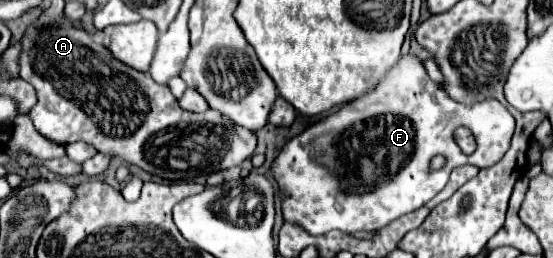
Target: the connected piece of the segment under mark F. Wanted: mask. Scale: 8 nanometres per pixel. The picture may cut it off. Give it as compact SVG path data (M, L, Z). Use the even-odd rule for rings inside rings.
M412 52L404 54L398 64L386 74L384 82L376 90L364 94L352 104L328 114L324 120L306 128L302 134L294 136L272 162L270 172L282 192L282 216L304 228L312 236L328 234L330 230L340 230L346 234L358 230L380 230L392 220L418 210L428 200L432 200L448 182L452 168L474 164L478 168L488 168L496 164L508 150L514 132L514 116L498 100L480 100L476 104L460 104L452 100L440 84L430 80L422 60ZM466 126L476 138L476 152L466 156L454 142L454 130ZM434 154L446 156L446 166L442 170L428 170L428 162Z

